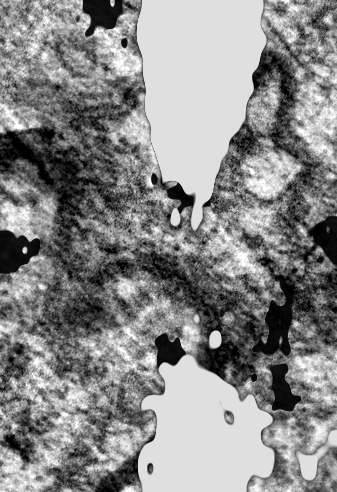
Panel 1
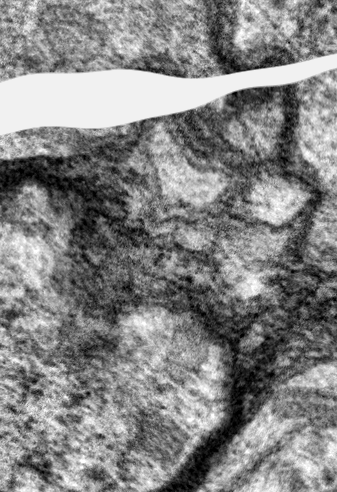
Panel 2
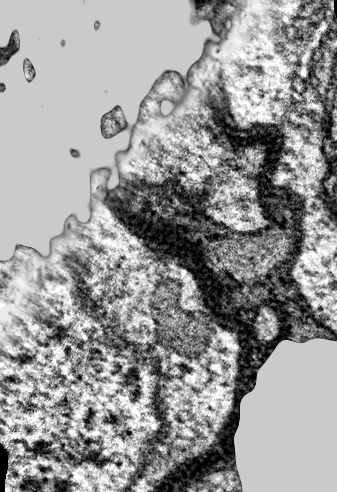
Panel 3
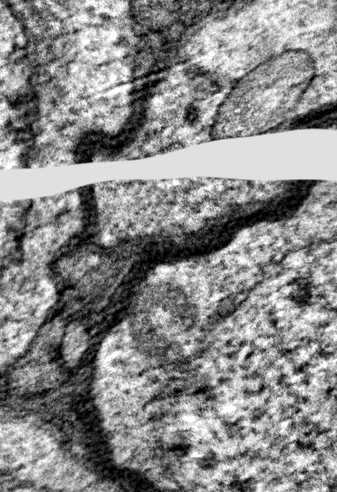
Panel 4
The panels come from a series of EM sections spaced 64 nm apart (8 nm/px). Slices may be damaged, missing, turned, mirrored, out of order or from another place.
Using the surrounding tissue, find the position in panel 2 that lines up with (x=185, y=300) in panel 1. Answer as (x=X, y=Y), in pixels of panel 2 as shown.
(x=201, y=334)

